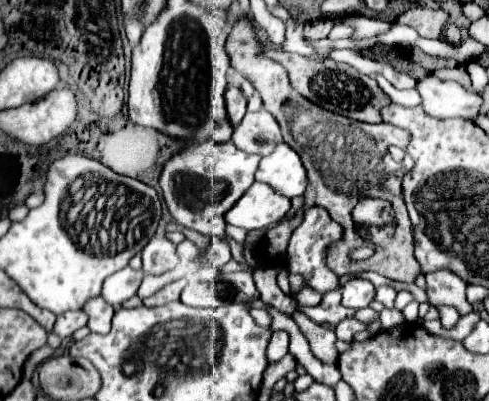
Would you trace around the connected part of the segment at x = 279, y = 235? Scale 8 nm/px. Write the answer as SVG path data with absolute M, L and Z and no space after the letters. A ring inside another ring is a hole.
M239 16L239 20L235 22L229 38L227 38L227 46L225 46L225 52L227 56L231 58L231 64L237 72L241 72L251 84L253 88L261 94L263 98L263 106L265 110L269 110L275 120L279 122L281 126L281 132L283 132L283 140L293 146L293 150L301 156L303 160L303 166L307 170L307 176L309 176L309 186L307 186L307 192L304 193L304 206L291 218L291 220L281 220L277 226L269 228L265 232L265 238L267 238L267 256L269 258L263 258L265 262L271 262L271 264L277 264L281 260L285 260L285 246L289 242L289 236L291 232L301 224L303 220L304 212L312 206L321 206L325 208L333 220L337 220L343 230L345 230L345 238L335 244L331 250L329 250L329 266L331 270L337 270L341 274L349 274L349 272L359 272L359 270L373 270L373 272L379 272L391 280L399 280L399 282L407 282L407 284L413 284L417 276L423 274L419 262L415 260L413 256L413 234L411 234L411 222L409 222L409 214L407 214L407 208L405 208L405 202L403 202L403 192L401 192L401 182L403 182L403 176L405 176L405 168L403 164L395 162L391 152L389 152L389 146L399 146L399 148L407 148L409 144L409 134L397 126L391 126L391 124L365 124L365 122L357 122L357 120L351 120L351 118L345 118L345 116L339 116L339 114L333 114L333 112L327 112L325 108L309 102L307 98L303 98L297 90L293 90L291 82L289 82L289 74L287 70L275 62L273 58L267 58L263 52L267 50L267 46L257 40L257 34L255 34L255 28L253 28L253 20L247 18L247 16ZM361 194L383 194L385 200L389 200L393 204L393 210L391 210L391 204L385 202L385 200L375 200L375 198L361 198ZM391 236L391 246L375 246L377 250L377 258L369 258L369 260L351 260L351 252L355 248L361 248L367 244L365 238L369 238L371 242L375 244L383 244L387 242Z

